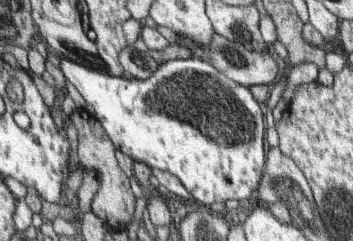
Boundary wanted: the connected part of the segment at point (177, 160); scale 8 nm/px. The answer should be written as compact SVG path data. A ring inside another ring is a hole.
M53 53L53 58L55 62L60 67L65 79L68 79L74 87L80 92L83 99L92 106L94 109L94 115L100 120L100 123L103 123L104 131L108 132L108 135L111 136L112 141L116 144L116 147L120 148L122 153L131 157L133 161L140 161L140 163L146 163L149 167L155 167L156 169L161 169L162 171L168 171L172 175L175 175L180 181L181 184L193 195L194 202L200 203L201 206L212 205L213 203L224 203L228 199L237 199L238 201L244 201L248 199L258 183L260 183L260 177L262 177L262 169L264 169L264 119L262 119L262 109L260 109L260 103L252 97L252 93L248 91L248 86L244 84L236 83L235 80L228 77L224 72L221 72L218 68L214 69L212 64L200 60L197 57L191 57L188 59L179 59L173 58L172 60L166 61L166 63L159 64L159 68L153 73L148 79L136 79L127 80L123 77L116 77L112 75L106 75L94 71L92 68L84 67L79 63L74 63L72 60L64 58L58 53ZM188 81L198 81L198 83L204 83L206 87L202 87L202 103L200 103L200 95L198 99L188 99L188 101L198 101L198 103L156 103L156 91L160 85L174 85L176 83L188 83Z

